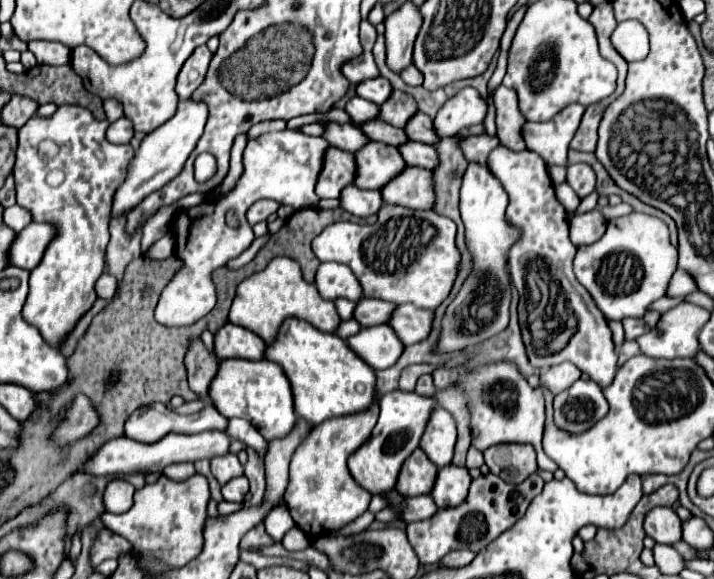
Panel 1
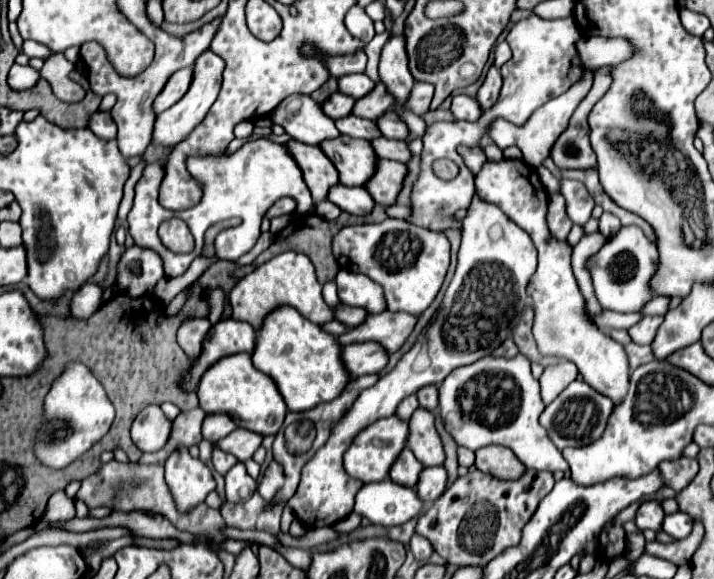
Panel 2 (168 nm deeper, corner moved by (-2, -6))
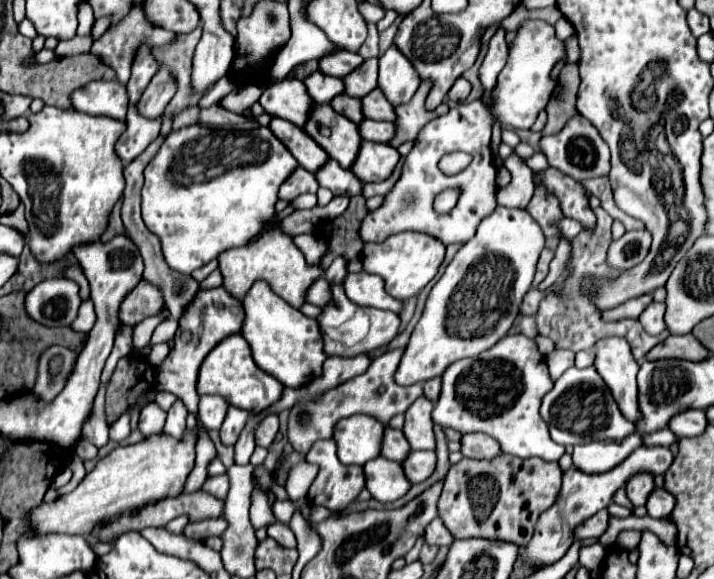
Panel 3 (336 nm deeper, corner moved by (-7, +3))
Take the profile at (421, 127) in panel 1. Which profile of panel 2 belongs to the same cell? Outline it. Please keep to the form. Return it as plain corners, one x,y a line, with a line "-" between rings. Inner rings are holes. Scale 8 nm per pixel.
388,111
386,115
380,115
376,125
382,131
382,135
388,137
388,139
406,139
408,133
410,133
406,123
396,113
392,113
392,111

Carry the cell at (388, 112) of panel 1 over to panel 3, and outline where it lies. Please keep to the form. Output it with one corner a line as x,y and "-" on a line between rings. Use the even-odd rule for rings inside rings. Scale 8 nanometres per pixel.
365,60
363,66
359,66
359,70
351,72
347,78
343,78
345,82
345,94
353,96
353,98
363,98
369,92
373,92
377,88
377,60

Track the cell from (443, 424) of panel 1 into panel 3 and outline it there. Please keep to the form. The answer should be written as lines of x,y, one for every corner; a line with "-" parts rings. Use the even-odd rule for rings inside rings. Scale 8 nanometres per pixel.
421,396
405,412
403,432
413,450
435,450
435,434
433,434
433,420
431,420
433,408
435,404
425,396

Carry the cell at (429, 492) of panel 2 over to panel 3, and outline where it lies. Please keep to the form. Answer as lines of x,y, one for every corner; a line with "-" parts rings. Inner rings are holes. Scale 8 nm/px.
411,452
407,456
407,462
403,462
403,470
413,484
425,482
435,472
435,466
437,466
435,452

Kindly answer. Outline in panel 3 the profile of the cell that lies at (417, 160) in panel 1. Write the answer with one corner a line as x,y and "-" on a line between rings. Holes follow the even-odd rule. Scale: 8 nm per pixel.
363,120
363,124
359,124
359,130
363,134
363,140
371,140
371,142
391,142
391,138
395,136
395,126
393,122
377,122
377,120

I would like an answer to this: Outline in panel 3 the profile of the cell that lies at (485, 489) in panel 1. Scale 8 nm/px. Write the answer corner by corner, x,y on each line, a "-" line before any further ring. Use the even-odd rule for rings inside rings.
509,454
493,460
463,458
449,468
437,510
455,540
485,538
525,546
531,540
537,516
555,502
559,486
561,468
557,462
515,458

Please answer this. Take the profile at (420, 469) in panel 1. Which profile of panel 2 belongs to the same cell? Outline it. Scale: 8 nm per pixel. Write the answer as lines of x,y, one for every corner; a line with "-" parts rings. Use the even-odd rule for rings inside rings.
406,447
398,459
392,463
390,467
390,479
400,483
400,485
406,485
406,487
414,487
416,481
418,481
418,475
422,471
422,463
418,463
418,459
414,457
414,453

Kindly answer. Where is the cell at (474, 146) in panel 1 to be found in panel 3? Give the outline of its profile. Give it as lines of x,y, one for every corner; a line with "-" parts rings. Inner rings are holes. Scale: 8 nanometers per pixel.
391,46
379,58
379,88
393,106
407,104
417,92
419,82
413,64
397,50
397,46

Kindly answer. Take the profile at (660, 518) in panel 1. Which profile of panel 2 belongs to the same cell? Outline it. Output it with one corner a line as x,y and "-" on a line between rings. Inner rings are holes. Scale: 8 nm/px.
646,501
638,507
636,511
636,527
640,531
644,529
652,529
652,531
660,531
660,525
662,525
662,519
664,519
664,511
662,511
662,505
660,501

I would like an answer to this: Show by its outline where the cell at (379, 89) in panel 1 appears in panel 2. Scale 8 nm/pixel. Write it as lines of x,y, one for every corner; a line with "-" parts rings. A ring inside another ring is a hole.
358,73
358,75
344,75
342,79
338,79
338,89
344,93
344,95
350,95
354,99
360,99
362,95
370,93
374,87
374,81
370,81
364,73

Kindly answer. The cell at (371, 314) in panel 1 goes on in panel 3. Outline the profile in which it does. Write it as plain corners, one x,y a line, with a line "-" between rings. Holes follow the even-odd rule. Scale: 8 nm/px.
319,278
319,282
315,282
315,286
311,286
311,290
307,292
307,302
315,304
315,306
327,306
331,302
331,288
329,282
325,278

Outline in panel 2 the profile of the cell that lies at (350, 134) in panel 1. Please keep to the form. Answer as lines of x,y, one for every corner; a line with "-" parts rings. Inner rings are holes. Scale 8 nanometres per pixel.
290,95
268,117
272,123
284,127
284,131
302,143
318,145
324,139
338,137
334,121
326,117
320,105
310,95

